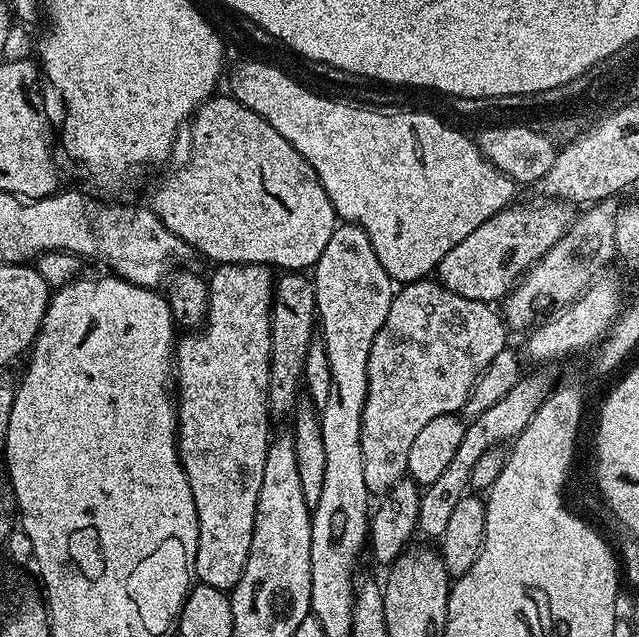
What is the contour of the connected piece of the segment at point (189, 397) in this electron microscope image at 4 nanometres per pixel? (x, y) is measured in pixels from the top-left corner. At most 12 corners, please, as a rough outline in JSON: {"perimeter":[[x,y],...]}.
{"perimeter":[[220,265],[177,340],[195,580],[231,591],[266,471],[274,273]]}

